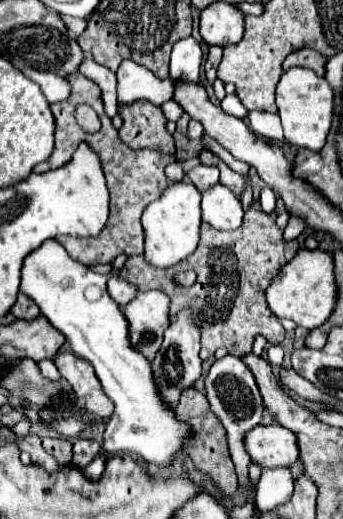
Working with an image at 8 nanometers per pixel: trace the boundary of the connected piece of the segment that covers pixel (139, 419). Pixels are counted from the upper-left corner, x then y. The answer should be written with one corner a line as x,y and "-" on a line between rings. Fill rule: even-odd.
50,238
32,250
22,264
20,292
32,298
38,304
40,314
66,336
72,352
92,364
104,394
114,402
114,414
106,424
100,456
84,468
84,474
90,480
102,476
102,464
108,460
108,454
116,452
132,452
148,464
168,468
180,452
186,452
186,444
194,434
192,426
178,420
176,410
172,410
160,396
152,376
152,364
132,346
128,320
122,308
108,296
106,280
108,276
100,276
72,260
56,238

